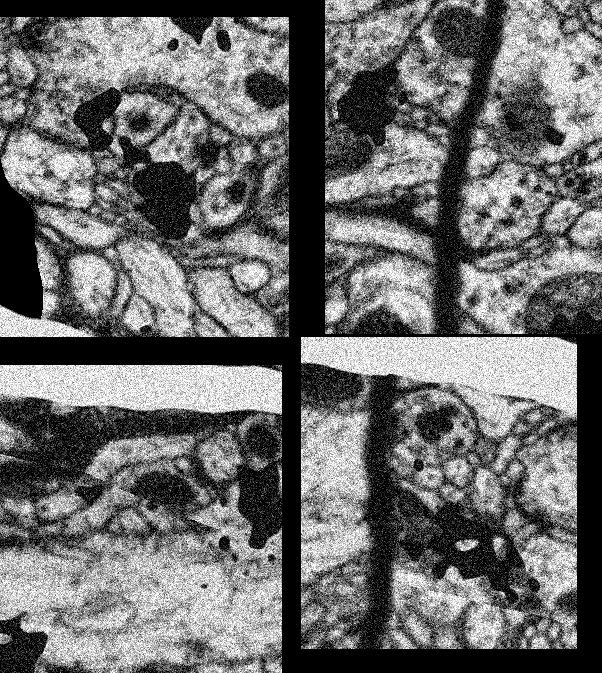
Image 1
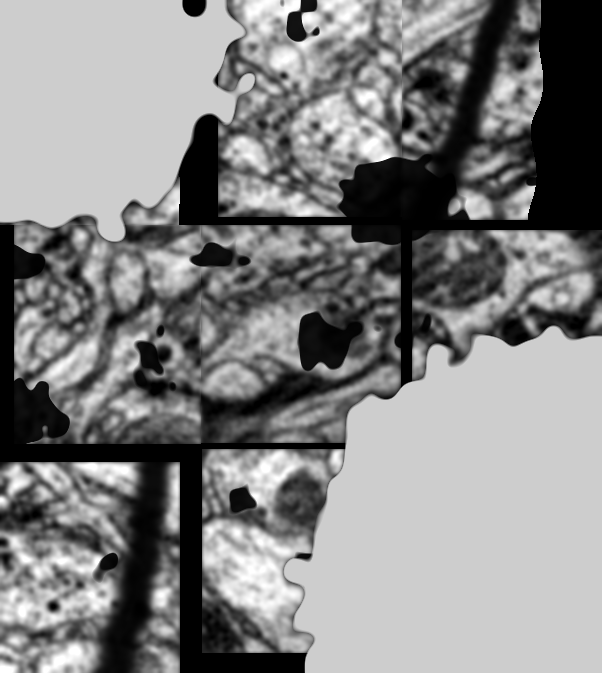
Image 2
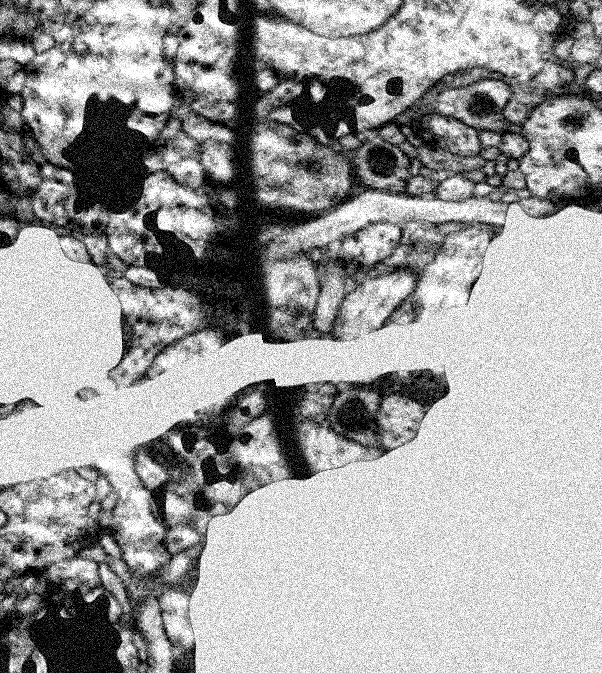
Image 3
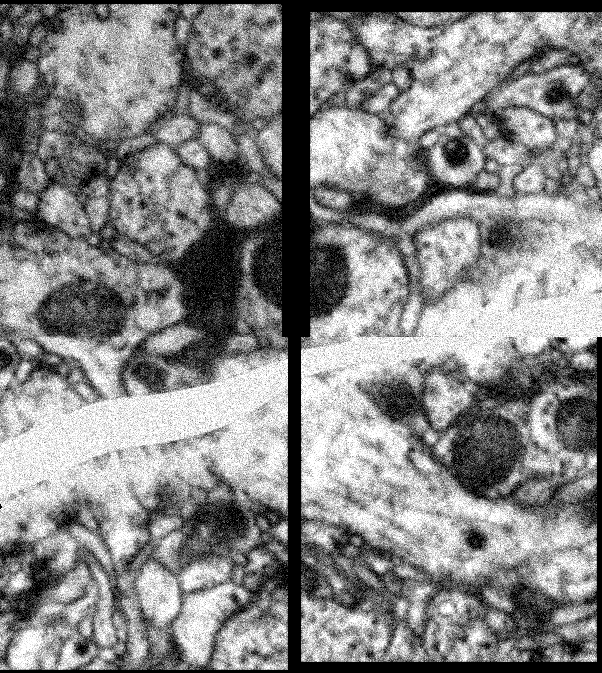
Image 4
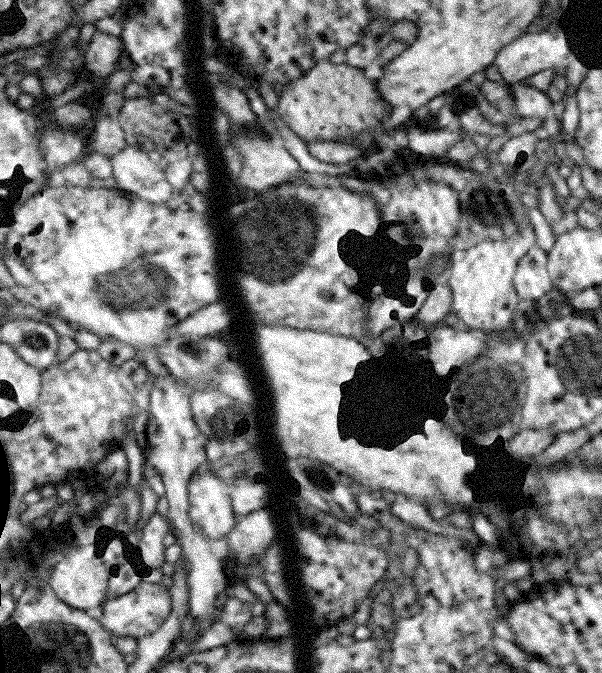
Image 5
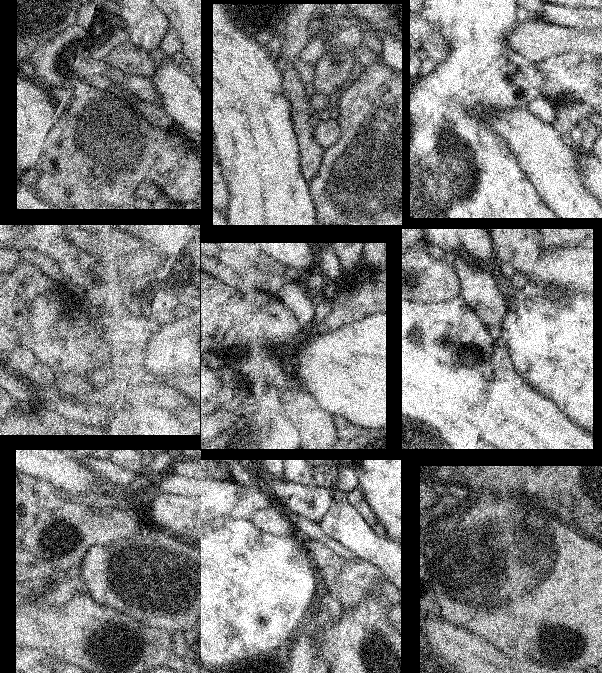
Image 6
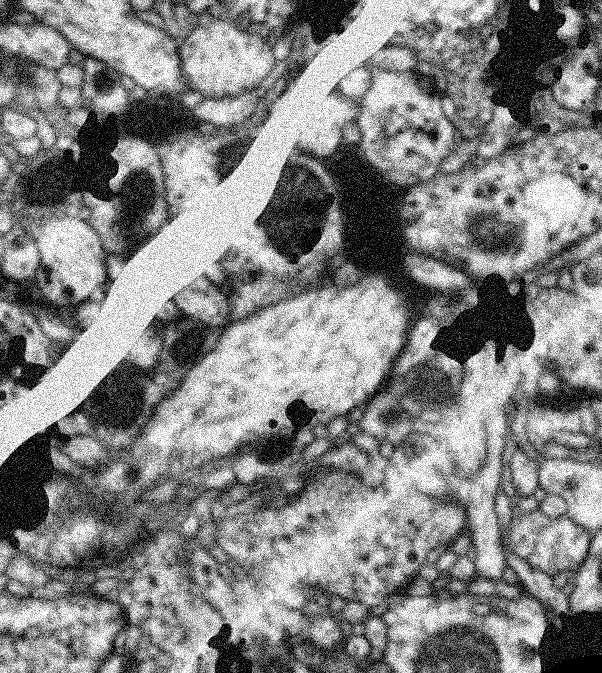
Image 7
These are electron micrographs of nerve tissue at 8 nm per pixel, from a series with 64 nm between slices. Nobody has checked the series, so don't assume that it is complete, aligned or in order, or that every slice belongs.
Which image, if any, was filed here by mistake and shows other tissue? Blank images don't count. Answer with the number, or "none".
6

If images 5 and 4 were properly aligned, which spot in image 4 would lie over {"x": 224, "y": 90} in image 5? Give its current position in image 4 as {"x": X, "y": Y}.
{"x": 204, "y": 120}

